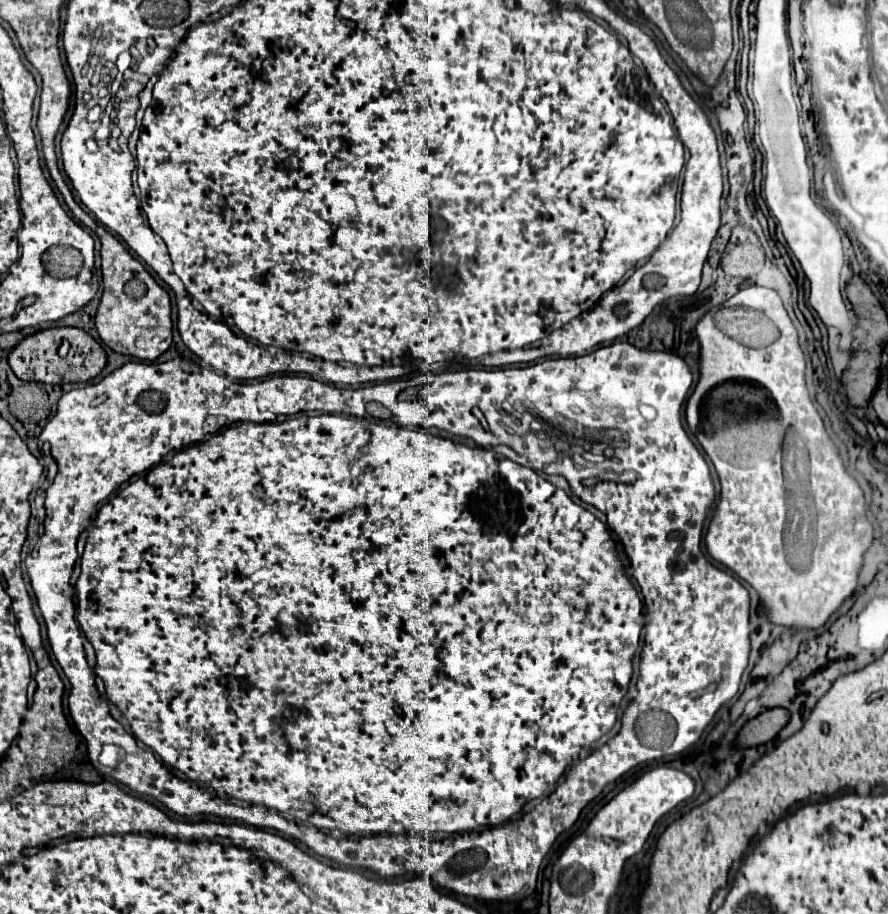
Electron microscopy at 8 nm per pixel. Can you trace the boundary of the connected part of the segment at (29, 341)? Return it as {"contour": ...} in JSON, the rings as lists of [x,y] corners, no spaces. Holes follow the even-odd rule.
{"contour":[[[52,327],[52,329],[40,329],[28,337],[24,337],[10,353],[8,363],[14,371],[14,375],[22,381],[36,381],[36,383],[82,383],[90,381],[106,365],[106,353],[104,349],[88,335],[84,329],[78,327]],[[66,339],[70,343],[70,351],[66,357],[58,355],[58,347]]]}

